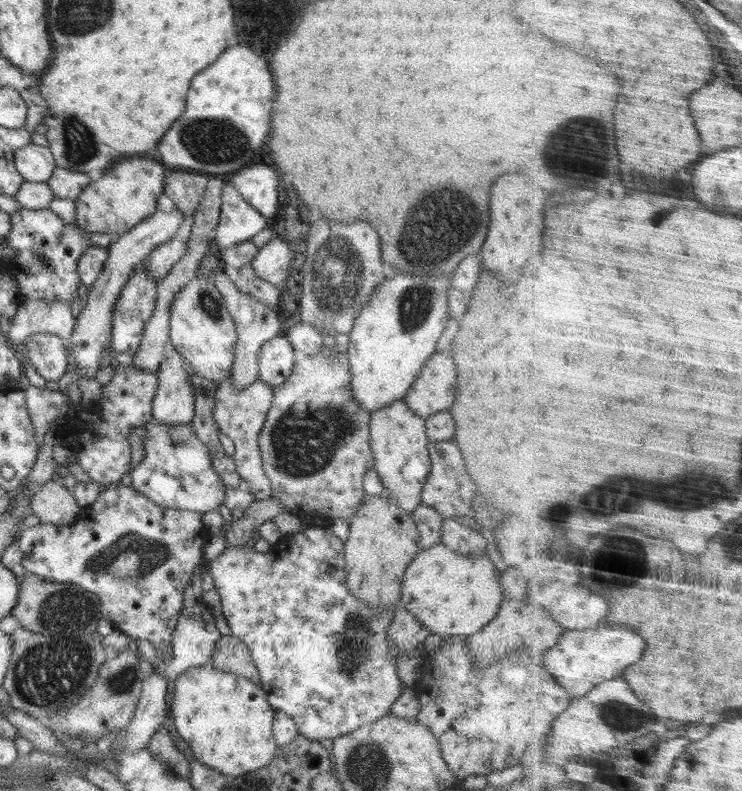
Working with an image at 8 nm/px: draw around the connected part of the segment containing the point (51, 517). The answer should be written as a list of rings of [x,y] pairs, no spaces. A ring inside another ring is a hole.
[[[53,478],[34,492],[30,506],[40,522],[57,525],[74,524],[83,510],[72,491],[68,491],[62,483],[53,481]]]

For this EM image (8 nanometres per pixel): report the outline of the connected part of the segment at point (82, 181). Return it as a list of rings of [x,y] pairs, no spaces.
[[[57,167],[47,181],[47,186],[53,191],[54,197],[76,201],[90,182],[89,174]]]

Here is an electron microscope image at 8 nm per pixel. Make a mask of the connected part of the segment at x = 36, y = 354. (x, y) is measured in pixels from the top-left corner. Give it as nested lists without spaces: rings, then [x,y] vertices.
[[[50,332],[34,333],[23,344],[30,364],[48,381],[59,381],[68,368],[68,355],[63,340]]]

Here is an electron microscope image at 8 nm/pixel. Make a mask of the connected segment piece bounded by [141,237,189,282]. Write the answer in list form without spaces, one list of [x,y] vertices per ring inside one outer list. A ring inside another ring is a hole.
[[[172,238],[165,244],[160,244],[151,254],[149,258],[141,262],[141,265],[146,265],[146,271],[154,277],[156,282],[166,276],[172,266],[184,257],[189,250],[189,245],[184,240]]]

